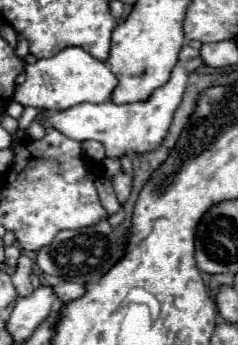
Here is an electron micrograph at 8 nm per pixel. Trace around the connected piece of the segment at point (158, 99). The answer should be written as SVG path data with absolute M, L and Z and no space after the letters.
M177 65L171 73L171 79L163 87L155 89L147 101L127 103L127 105L117 105L113 101L105 101L99 105L81 103L67 111L47 113L43 119L43 127L55 127L75 141L89 141L89 139L99 141L105 145L109 159L119 159L129 153L145 155L145 153L155 151L163 143L171 125L173 113L177 105L181 103L185 83L187 83L187 73L181 65Z

